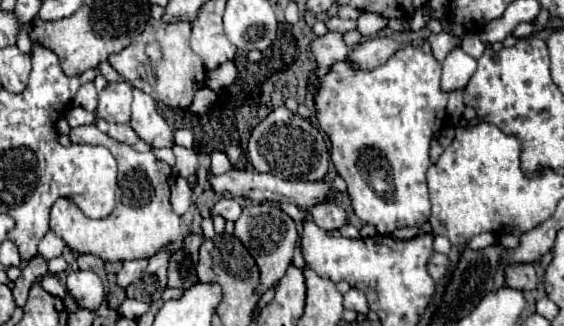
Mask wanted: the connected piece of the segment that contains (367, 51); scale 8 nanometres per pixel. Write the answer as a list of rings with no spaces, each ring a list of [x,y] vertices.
[[[380,35],[374,39],[366,39],[362,43],[358,43],[358,47],[354,47],[348,55],[348,59],[352,63],[358,63],[358,67],[362,69],[370,69],[370,67],[378,67],[382,63],[386,63],[386,59],[390,59],[400,47],[400,41],[388,35]]]

